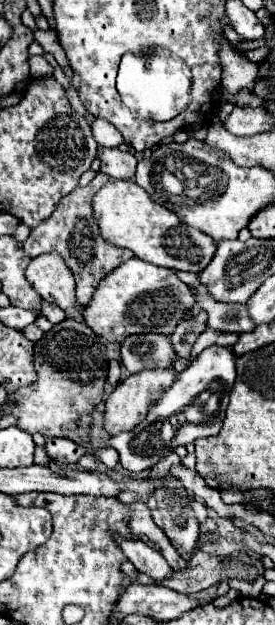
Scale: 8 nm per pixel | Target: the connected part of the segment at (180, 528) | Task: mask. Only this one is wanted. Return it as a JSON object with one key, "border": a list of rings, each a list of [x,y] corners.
{"border":[[[160,481],[146,501],[156,525],[176,543],[178,553],[186,555],[196,547],[200,535],[200,523],[192,509],[192,497],[186,493],[180,481]]]}

